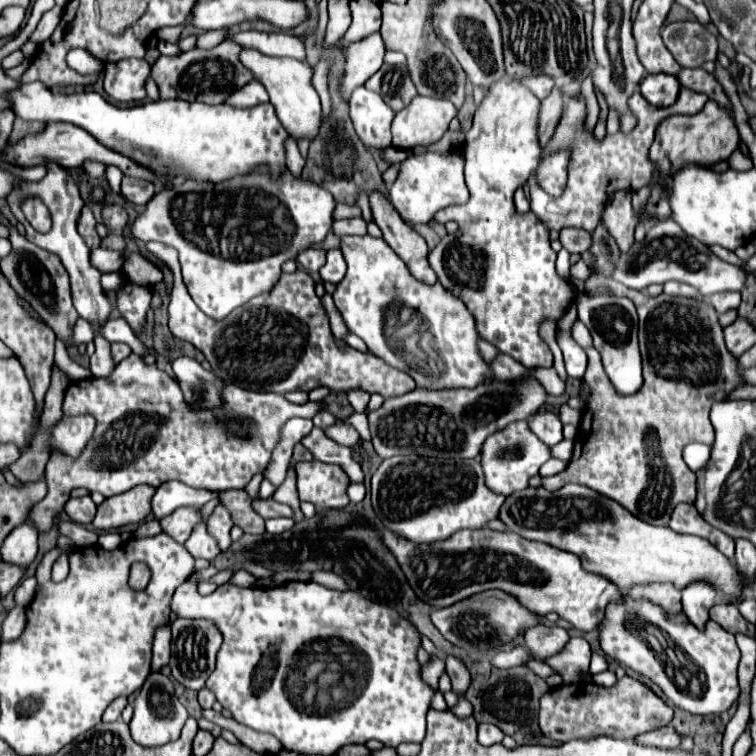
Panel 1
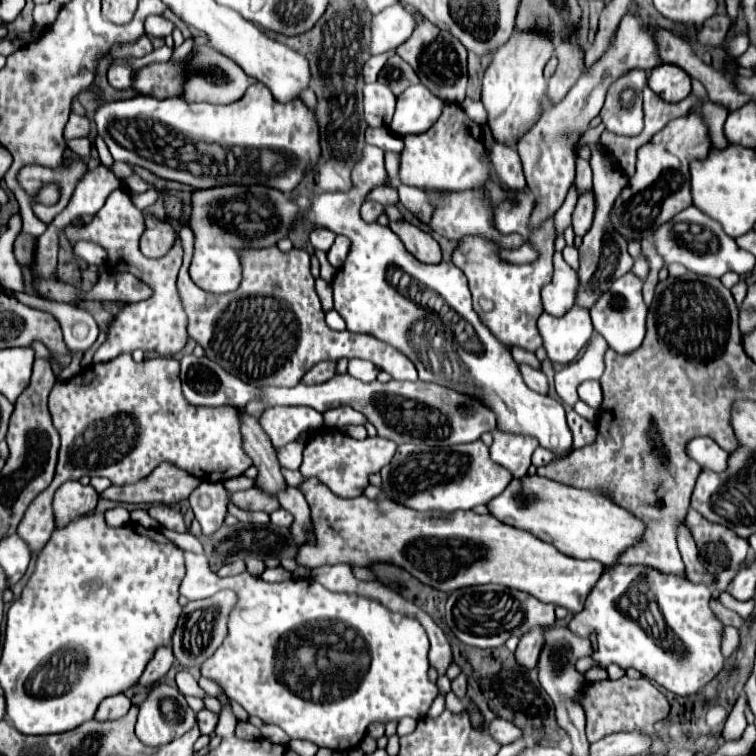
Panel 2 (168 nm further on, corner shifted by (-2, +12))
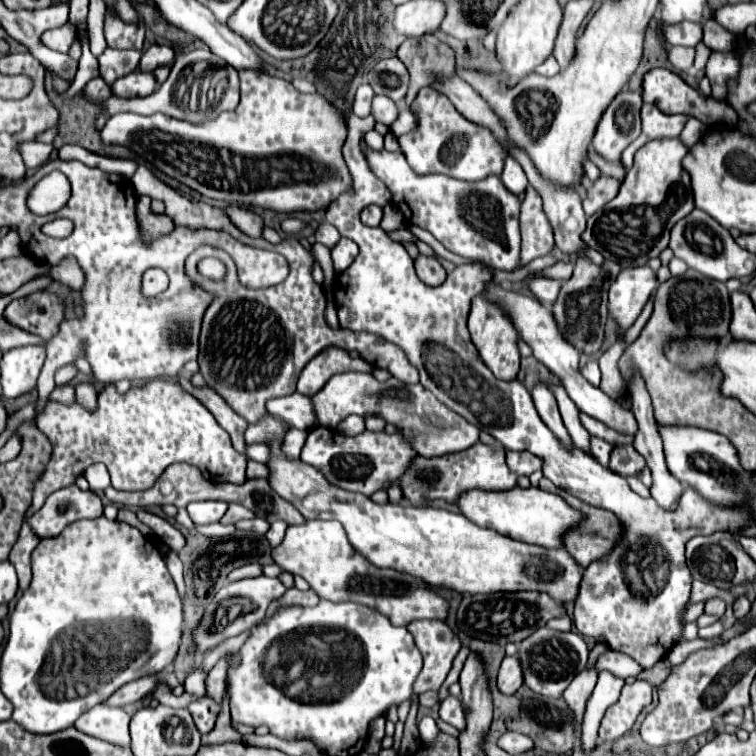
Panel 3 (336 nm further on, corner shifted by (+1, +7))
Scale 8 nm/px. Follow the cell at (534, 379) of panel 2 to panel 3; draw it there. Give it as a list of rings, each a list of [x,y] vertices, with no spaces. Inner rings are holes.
[[[534,385],[532,387],[532,399],[534,399],[534,405],[538,409],[538,415],[542,417],[542,421],[546,421],[546,425],[550,425],[550,429],[554,429],[554,433],[558,435],[558,439],[562,439],[566,445],[570,445],[570,435],[566,433],[566,427],[562,425],[562,417],[558,413],[558,405],[554,401],[554,395],[546,389],[546,385]]]

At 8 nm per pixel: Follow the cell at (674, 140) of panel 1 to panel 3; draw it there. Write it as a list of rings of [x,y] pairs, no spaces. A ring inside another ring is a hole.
[[[654,139],[638,149],[634,167],[626,173],[618,195],[604,207],[602,215],[592,215],[582,233],[582,241],[596,249],[602,257],[614,257],[622,267],[646,265],[648,259],[658,257],[668,247],[670,229],[676,221],[694,209],[690,183],[684,181],[682,159],[690,149],[676,139]]]

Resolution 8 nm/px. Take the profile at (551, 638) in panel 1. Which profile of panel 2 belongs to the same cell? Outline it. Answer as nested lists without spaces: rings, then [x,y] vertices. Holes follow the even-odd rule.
[[[533,628],[525,636],[521,636],[519,646],[515,650],[517,664],[521,664],[523,668],[535,668],[541,646],[543,646],[543,628]]]

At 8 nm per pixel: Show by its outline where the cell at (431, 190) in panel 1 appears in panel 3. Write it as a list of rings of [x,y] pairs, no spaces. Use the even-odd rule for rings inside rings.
[[[422,89],[412,105],[418,109],[418,129],[414,133],[402,135],[398,143],[414,173],[440,173],[460,181],[482,181],[488,175],[498,175],[502,171],[502,157],[506,157],[506,153],[498,149],[498,141],[490,137],[488,129],[466,121],[454,109],[454,105],[450,105],[446,95],[426,93],[426,89]]]

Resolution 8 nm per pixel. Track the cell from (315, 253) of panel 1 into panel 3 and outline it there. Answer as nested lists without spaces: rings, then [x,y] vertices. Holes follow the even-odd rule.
[[[322,223],[320,227],[318,227],[318,231],[316,231],[316,241],[318,243],[322,243],[322,245],[326,245],[328,249],[332,249],[338,241],[340,241],[340,233],[336,231],[336,227],[334,225],[330,225],[330,223]]]

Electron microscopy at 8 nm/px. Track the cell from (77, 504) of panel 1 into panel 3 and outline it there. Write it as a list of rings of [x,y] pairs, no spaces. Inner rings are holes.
[[[76,485],[54,491],[44,507],[30,517],[30,527],[38,537],[56,537],[60,531],[78,519],[96,519],[102,515],[102,501],[92,491],[82,491]]]

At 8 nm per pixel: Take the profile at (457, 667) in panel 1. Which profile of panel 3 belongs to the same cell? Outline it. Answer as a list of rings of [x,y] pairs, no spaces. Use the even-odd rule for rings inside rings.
[[[448,695],[442,703],[440,703],[440,717],[458,727],[460,731],[466,727],[466,721],[464,721],[464,711],[462,711],[462,705],[460,705],[460,699],[454,697],[454,695]]]

